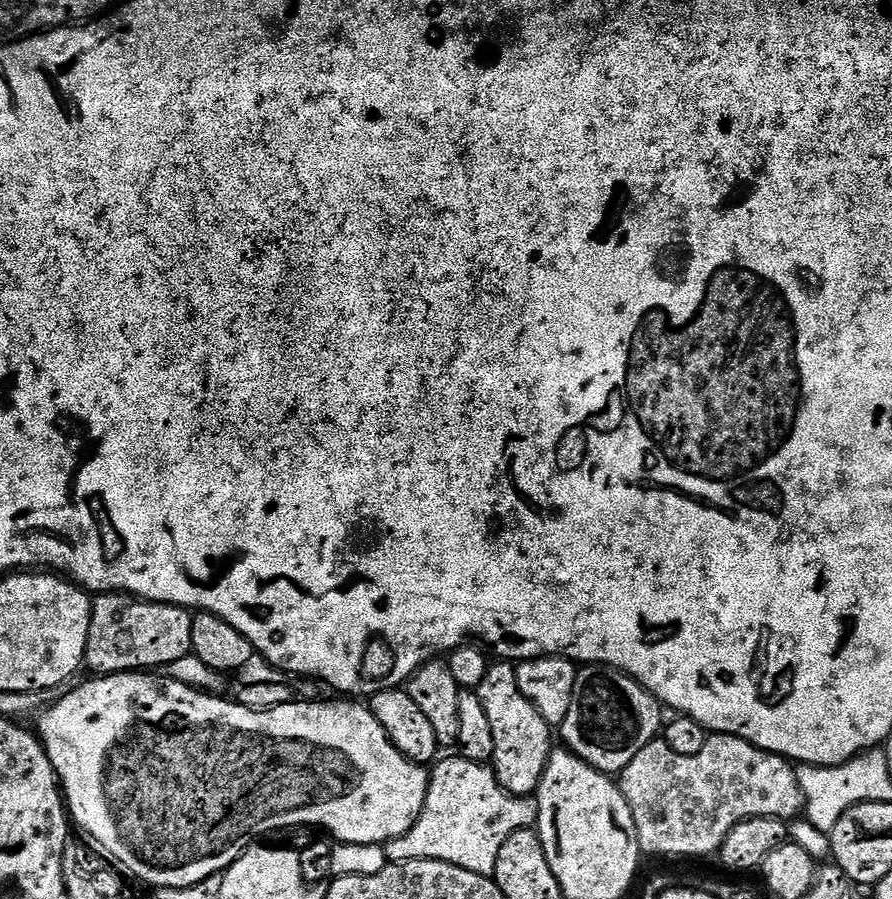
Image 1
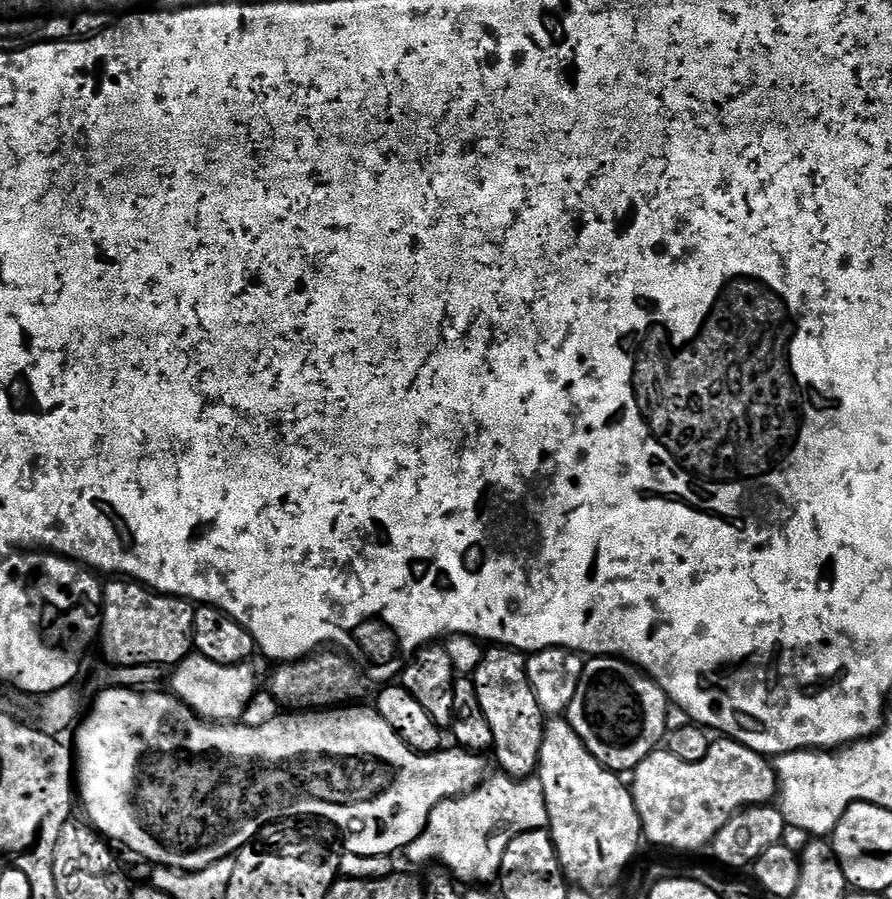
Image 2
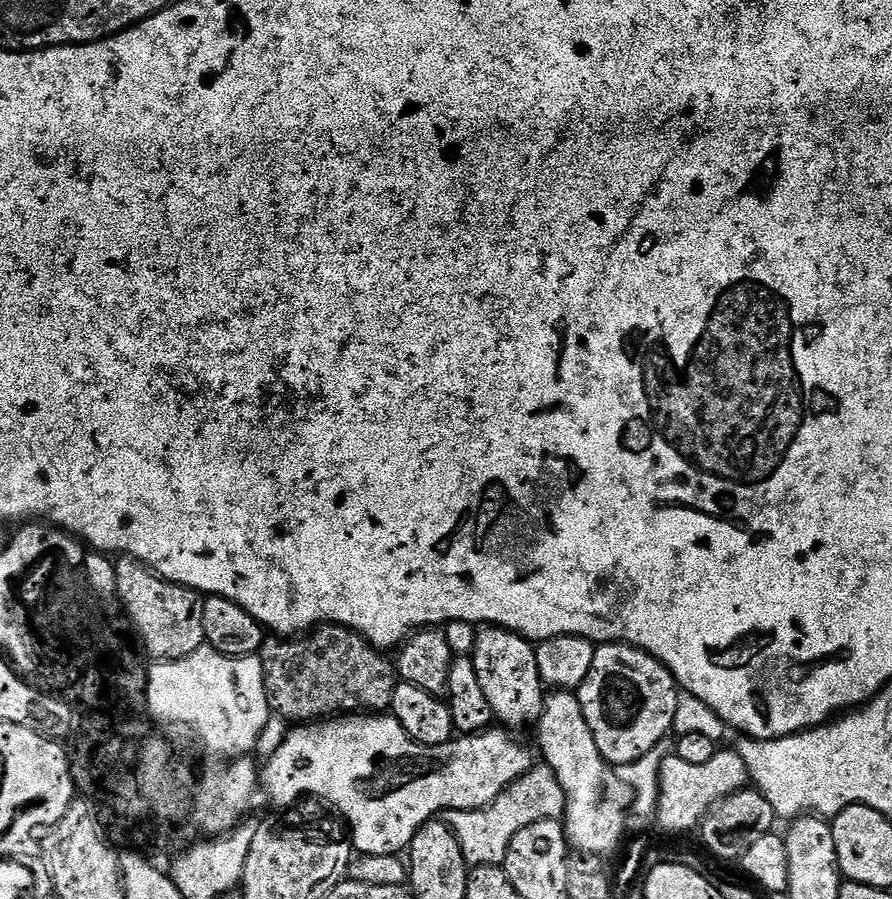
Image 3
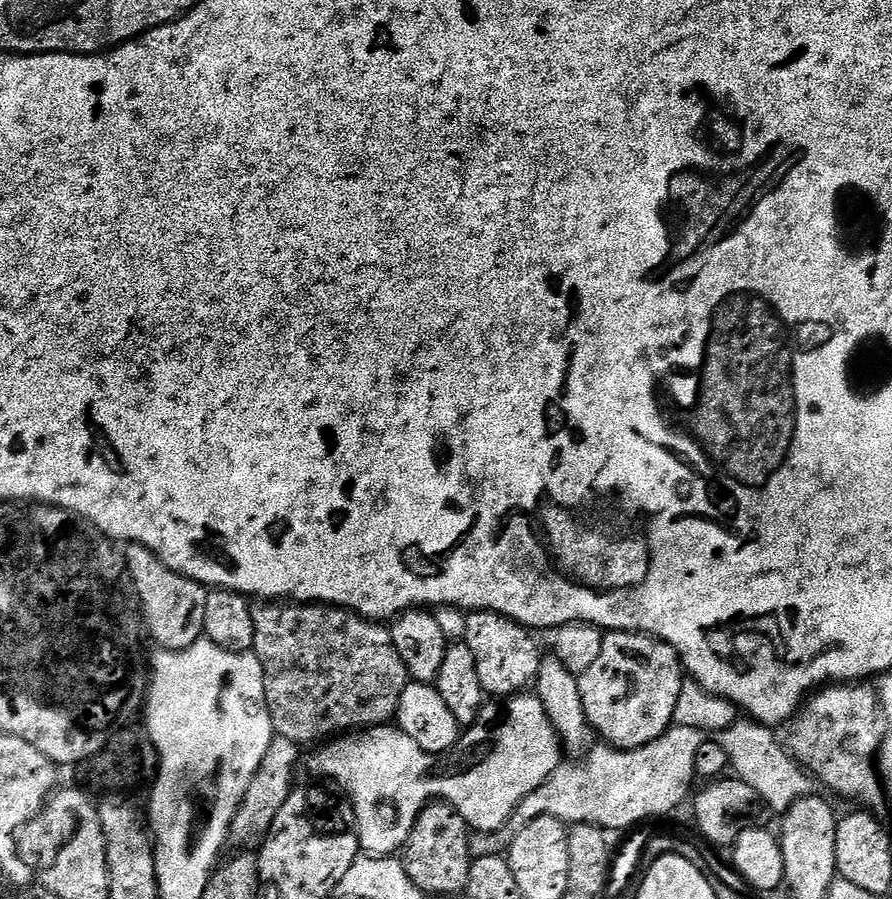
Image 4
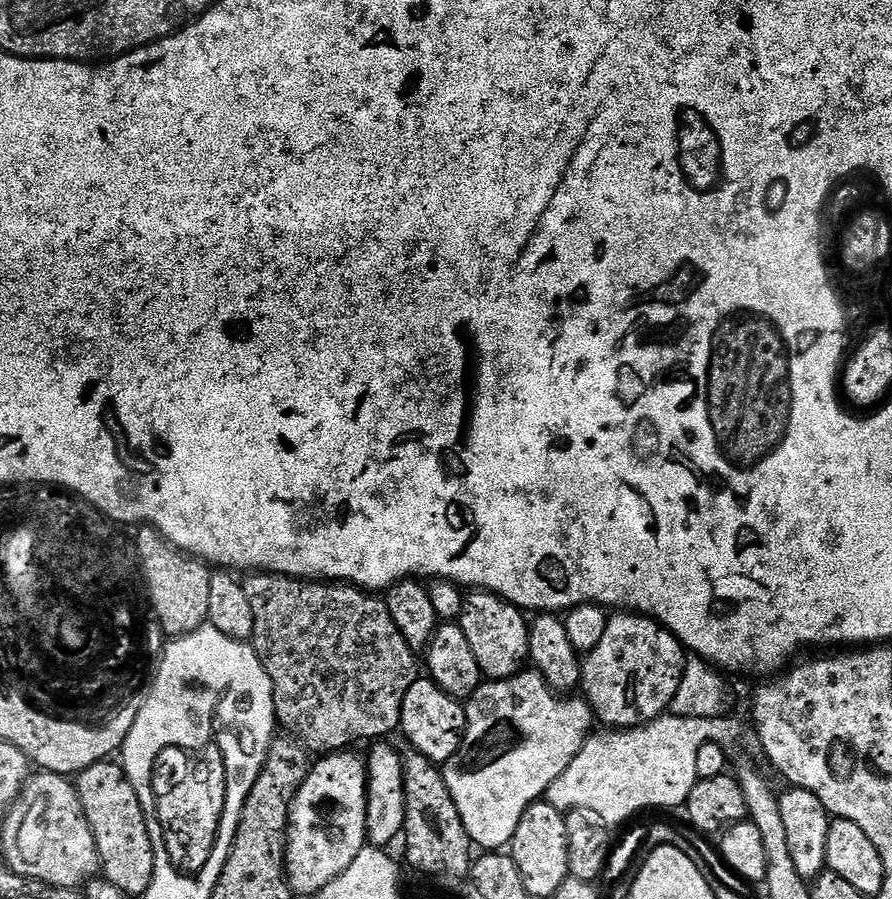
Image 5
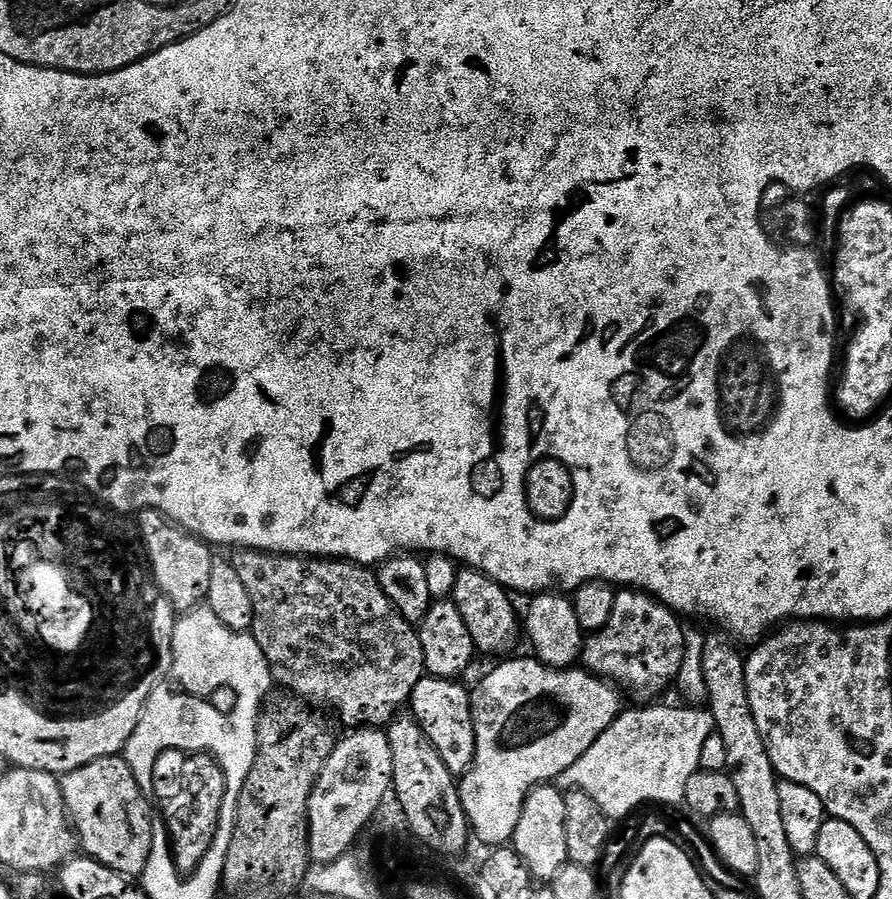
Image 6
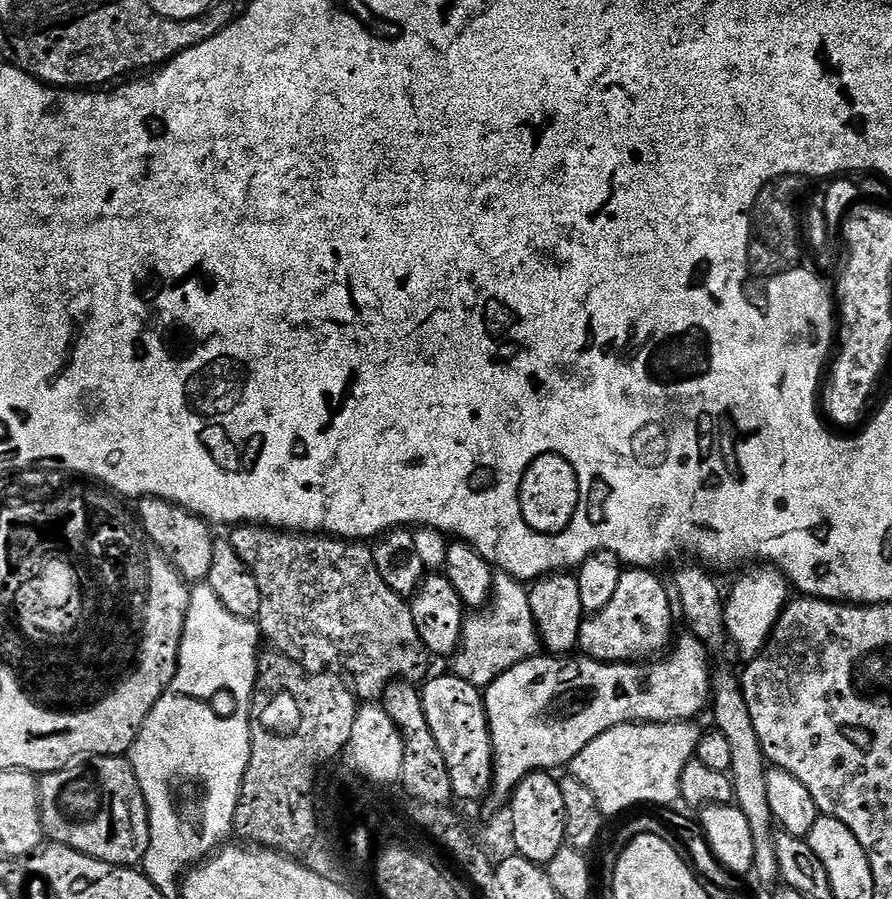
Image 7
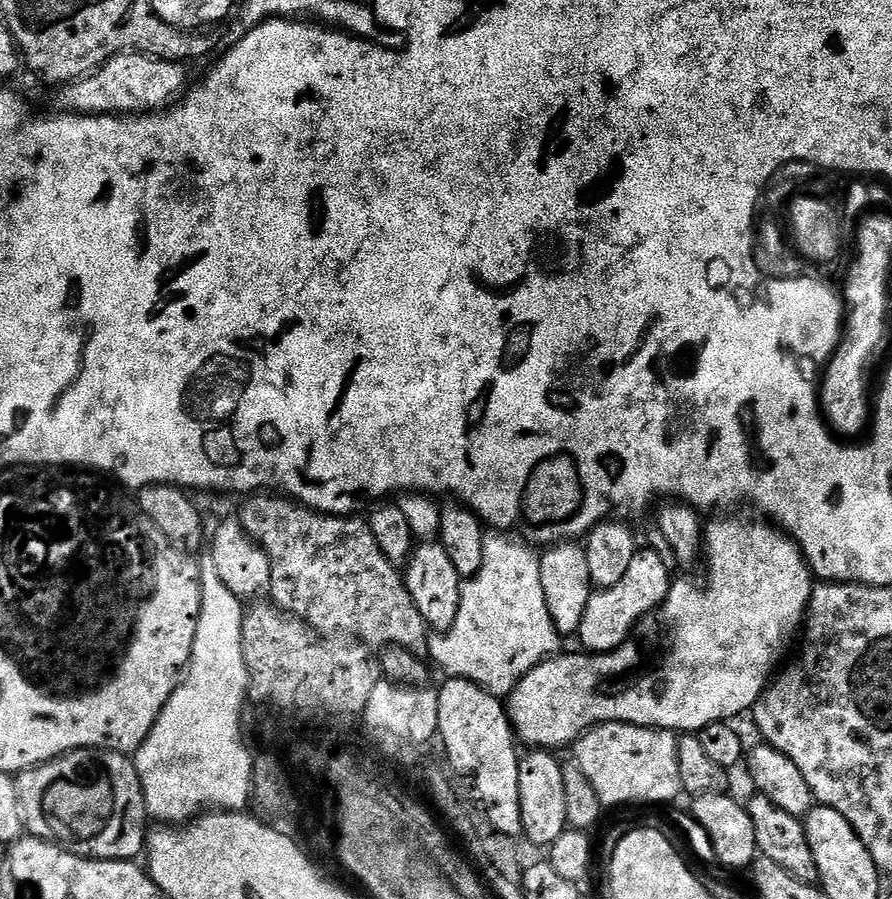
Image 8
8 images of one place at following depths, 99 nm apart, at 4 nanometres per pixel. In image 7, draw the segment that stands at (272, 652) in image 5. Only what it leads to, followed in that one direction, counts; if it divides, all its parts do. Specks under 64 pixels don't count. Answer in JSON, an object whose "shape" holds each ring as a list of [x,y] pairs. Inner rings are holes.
{"shape":[[[237,524],[229,532],[232,533],[227,533],[226,539],[234,546],[238,558],[242,558],[242,562],[246,562],[250,574],[254,574],[254,578],[258,582],[258,590],[262,594],[262,610],[258,617],[260,635],[267,643],[268,640],[272,643],[269,645],[275,651],[281,652],[283,656],[290,658],[295,664],[301,664],[310,672],[339,670],[341,673],[347,674],[357,697],[364,702],[379,701],[383,697],[384,691],[396,680],[420,682],[429,675],[428,660],[430,661],[430,653],[428,647],[422,642],[418,629],[414,627],[411,603],[405,597],[394,594],[394,590],[390,590],[390,586],[386,586],[382,574],[378,574],[378,566],[374,562],[374,551],[367,543],[359,540],[341,540],[323,534],[289,532],[278,528],[268,528],[264,524]]]}

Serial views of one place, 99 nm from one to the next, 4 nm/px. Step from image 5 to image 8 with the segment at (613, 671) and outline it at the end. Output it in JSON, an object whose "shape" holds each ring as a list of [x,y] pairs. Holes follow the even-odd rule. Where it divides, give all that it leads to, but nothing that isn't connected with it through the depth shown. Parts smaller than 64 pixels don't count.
{"shape":[[[637,551],[634,562],[626,569],[626,575],[618,586],[601,588],[593,591],[586,612],[582,614],[582,626],[578,633],[578,641],[585,653],[599,654],[613,652],[618,646],[625,644],[636,630],[636,625],[644,617],[649,616],[668,596],[672,589],[673,577],[668,576],[668,564],[656,552]]]}

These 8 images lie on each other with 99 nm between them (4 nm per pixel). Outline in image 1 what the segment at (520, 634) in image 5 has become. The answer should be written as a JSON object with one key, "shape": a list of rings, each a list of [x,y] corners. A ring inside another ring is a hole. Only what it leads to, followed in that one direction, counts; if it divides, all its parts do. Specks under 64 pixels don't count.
{"shape":[[[508,662],[489,663],[484,683],[478,689],[486,718],[490,718],[490,730],[494,730],[494,754],[490,767],[496,774],[496,781],[509,796],[532,796],[540,787],[540,780],[548,760],[552,757],[553,729],[538,714],[536,707],[522,694],[518,686],[515,667]]]}

